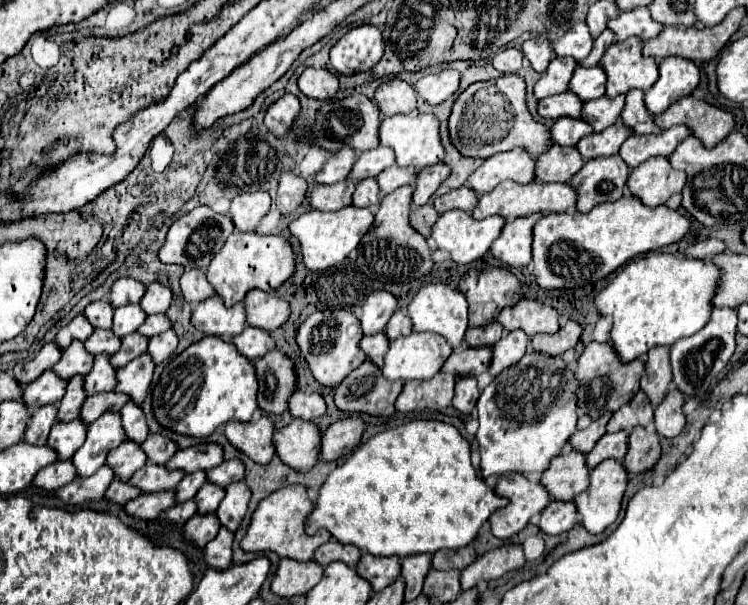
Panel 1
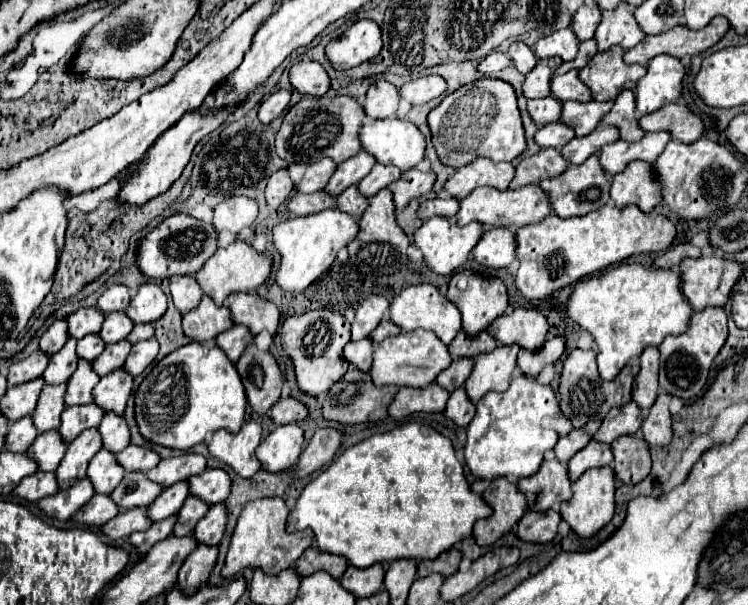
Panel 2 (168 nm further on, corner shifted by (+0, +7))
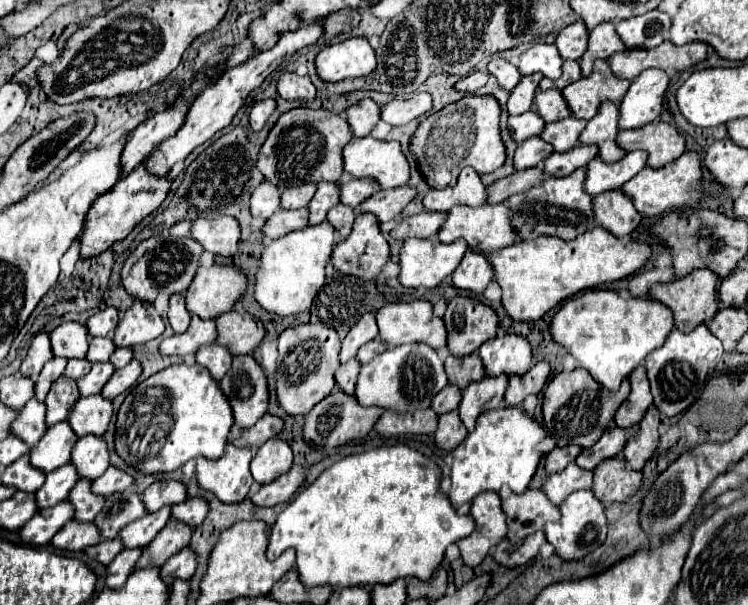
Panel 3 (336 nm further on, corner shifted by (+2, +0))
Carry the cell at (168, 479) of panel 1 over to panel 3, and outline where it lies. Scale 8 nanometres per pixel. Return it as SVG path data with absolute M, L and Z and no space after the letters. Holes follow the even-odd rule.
M124 490L120 494L110 494L106 498L104 508L94 520L102 538L110 540L110 538L116 538L128 522L134 522L144 514L146 514L146 508L144 508L142 496L132 490Z

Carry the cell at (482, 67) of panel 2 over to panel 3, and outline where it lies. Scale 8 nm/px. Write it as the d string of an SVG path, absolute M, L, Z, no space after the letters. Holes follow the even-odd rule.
M482 70L482 72L472 72L470 76L464 76L462 80L456 82L456 90L474 94L478 88L482 88L482 86L488 82L488 78L490 78L490 74L488 74L486 70Z

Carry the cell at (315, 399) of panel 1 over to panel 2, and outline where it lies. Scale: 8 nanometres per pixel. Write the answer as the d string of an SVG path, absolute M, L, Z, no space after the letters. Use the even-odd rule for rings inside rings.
M282 397L272 409L270 409L270 419L274 421L274 425L288 425L288 423L300 423L304 421L308 415L306 407L302 403L298 403L296 399L290 397Z

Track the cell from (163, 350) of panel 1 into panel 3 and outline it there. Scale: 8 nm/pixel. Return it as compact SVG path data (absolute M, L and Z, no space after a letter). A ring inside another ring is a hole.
M134 358L134 360L130 360L124 368L116 370L116 372L112 374L112 378L110 378L110 382L104 386L102 394L104 394L106 398L116 398L118 394L122 394L122 392L126 392L130 386L134 386L134 382L138 380L140 374L142 374L142 366L140 366L140 362Z

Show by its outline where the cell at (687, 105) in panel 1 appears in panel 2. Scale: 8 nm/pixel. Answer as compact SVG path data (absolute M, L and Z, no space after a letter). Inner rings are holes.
M670 103L654 113L642 115L638 125L646 133L670 131L672 139L678 139L680 143L694 143L704 135L702 119L680 103Z

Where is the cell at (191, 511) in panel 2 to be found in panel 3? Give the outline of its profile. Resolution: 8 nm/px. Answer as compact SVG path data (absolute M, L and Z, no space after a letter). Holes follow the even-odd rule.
M172 518L160 530L160 534L150 542L150 546L144 548L144 554L140 556L140 562L136 564L136 568L162 566L172 554L180 552L190 542L190 538L192 538L192 528Z

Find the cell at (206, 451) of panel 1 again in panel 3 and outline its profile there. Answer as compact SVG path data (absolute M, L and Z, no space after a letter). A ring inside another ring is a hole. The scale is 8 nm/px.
M158 480L158 482L152 482L144 494L144 506L148 512L156 512L160 506L168 504L176 504L176 502L184 502L188 498L188 492L186 492L186 484L184 482L178 482L178 480Z

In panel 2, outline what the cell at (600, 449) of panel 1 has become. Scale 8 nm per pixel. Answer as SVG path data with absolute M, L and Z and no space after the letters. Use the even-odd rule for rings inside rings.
M590 441L582 451L578 451L570 461L568 461L568 475L570 481L574 483L584 471L592 467L608 467L612 463L612 451L610 445Z

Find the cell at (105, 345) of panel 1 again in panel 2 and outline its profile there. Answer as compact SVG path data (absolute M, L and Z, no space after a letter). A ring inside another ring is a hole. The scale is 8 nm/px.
M86 335L86 337L82 337L80 341L78 341L78 347L76 347L76 351L78 351L78 357L80 359L86 359L86 361L94 361L102 351L104 351L104 343L102 343L102 339L100 339L100 335Z

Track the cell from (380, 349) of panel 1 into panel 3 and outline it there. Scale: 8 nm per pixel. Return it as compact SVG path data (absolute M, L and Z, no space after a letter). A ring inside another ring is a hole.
M352 358L352 360L344 362L344 364L340 364L338 370L336 370L336 382L338 382L338 388L340 388L340 390L346 390L348 394L354 394L358 370L360 370L358 358Z

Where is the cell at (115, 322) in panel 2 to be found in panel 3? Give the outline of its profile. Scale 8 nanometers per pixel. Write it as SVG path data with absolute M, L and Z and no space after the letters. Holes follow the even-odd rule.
M94 336L90 338L90 350L86 354L86 358L90 362L106 362L110 360L112 352L116 350L112 336Z

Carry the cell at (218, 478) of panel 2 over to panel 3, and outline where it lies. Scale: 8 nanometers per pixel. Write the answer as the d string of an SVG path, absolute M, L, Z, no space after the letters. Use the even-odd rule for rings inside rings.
M188 498L176 506L172 506L172 516L176 520L182 520L190 526L200 526L210 510L210 504L206 498Z

